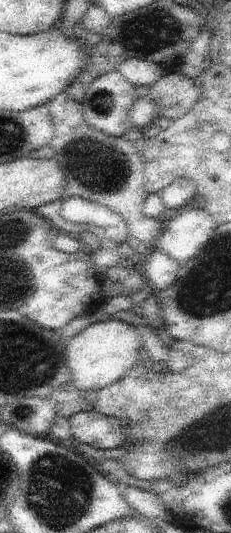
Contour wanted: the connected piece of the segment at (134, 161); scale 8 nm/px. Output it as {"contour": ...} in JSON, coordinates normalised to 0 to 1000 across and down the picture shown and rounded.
{"contour":[[[286,163],[203,197],[238,240],[221,276],[238,283],[238,302],[264,310],[268,323],[281,326],[286,353],[273,371],[156,392],[152,400],[190,407],[260,437],[281,437],[294,422],[294,430],[312,433],[307,443],[342,447],[338,418],[286,415],[264,400],[281,375],[333,368],[468,388],[545,415],[563,430],[545,454],[571,463],[580,477],[662,471],[710,437],[719,415],[710,409],[641,407],[623,400],[628,375],[649,364],[628,355],[619,293],[580,276],[580,268],[554,265],[545,257],[489,257],[381,235],[355,214],[351,193],[307,182],[299,163]]]}

